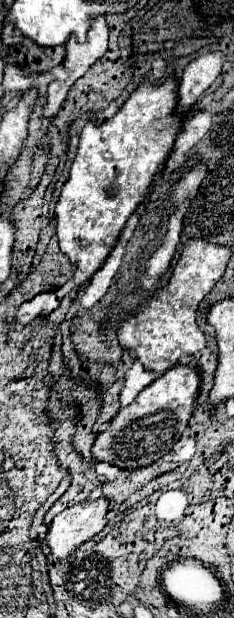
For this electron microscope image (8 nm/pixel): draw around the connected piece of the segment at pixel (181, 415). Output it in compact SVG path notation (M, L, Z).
M176 364L174 368L166 370L160 378L146 386L130 406L120 408L110 426L98 434L92 446L92 458L132 470L148 466L170 452L188 426L198 398L198 382L200 378L190 366Z

